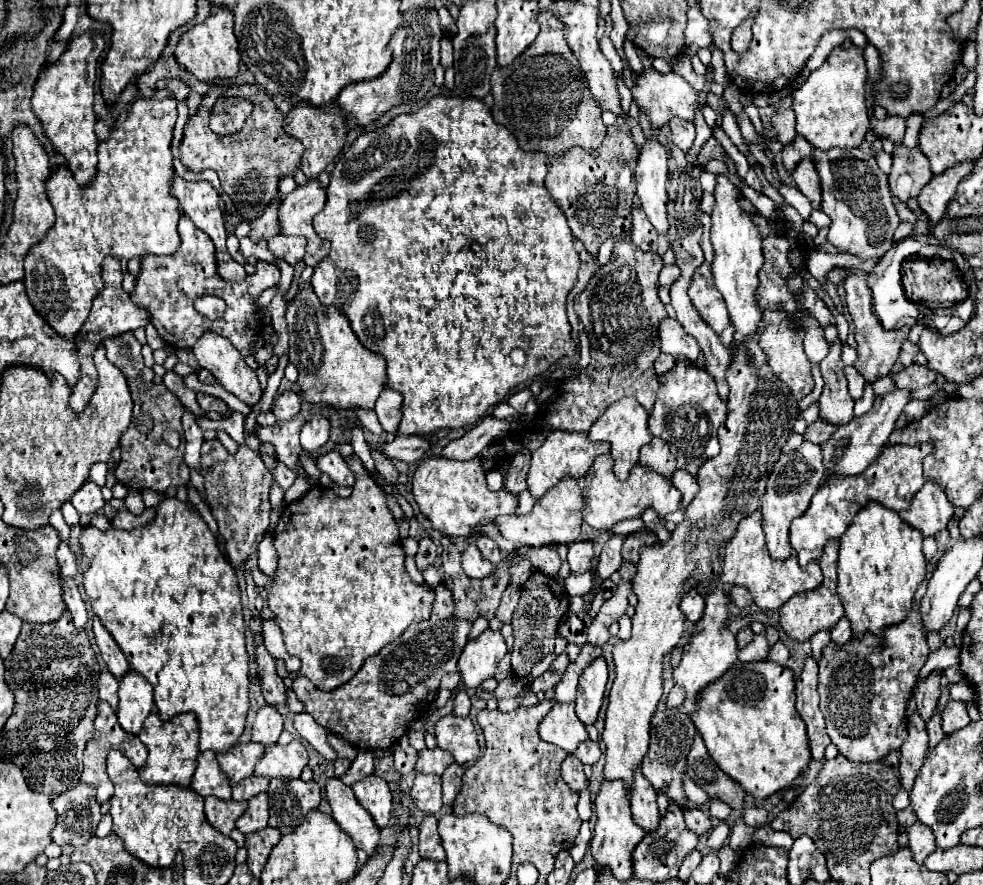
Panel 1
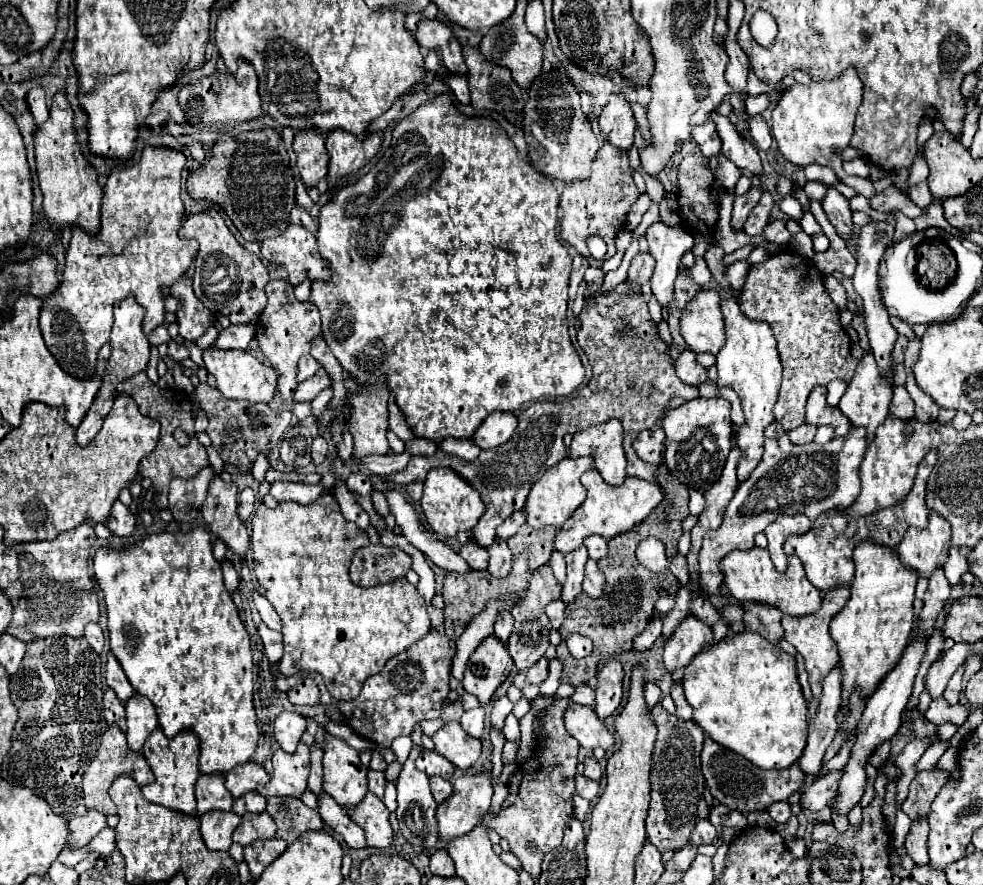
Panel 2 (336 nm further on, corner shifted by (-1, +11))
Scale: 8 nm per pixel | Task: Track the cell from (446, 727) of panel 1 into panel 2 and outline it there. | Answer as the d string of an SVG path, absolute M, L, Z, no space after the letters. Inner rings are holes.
M457 721L445 723L445 727L431 739L435 743L435 751L463 771L469 769L481 755L481 741L469 737Z

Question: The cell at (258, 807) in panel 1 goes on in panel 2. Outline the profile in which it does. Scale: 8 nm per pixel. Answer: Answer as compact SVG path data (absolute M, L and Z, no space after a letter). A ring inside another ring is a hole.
M245 813L241 825L237 827L237 833L233 833L233 841L247 847L257 839L273 839L277 833L275 821L269 817L269 813Z

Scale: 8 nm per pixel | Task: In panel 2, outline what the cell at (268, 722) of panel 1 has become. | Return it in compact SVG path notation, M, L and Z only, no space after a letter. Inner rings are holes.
M281 713L275 723L273 723L273 733L275 733L275 741L279 743L279 747L287 753L293 753L301 741L301 735L307 729L307 721L303 715L299 713Z

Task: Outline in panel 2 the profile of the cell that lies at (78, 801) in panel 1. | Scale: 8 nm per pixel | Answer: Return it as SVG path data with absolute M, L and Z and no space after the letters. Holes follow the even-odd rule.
M87 811L83 817L75 817L69 821L69 847L71 849L83 849L91 843L91 839L107 827L107 817L99 811Z

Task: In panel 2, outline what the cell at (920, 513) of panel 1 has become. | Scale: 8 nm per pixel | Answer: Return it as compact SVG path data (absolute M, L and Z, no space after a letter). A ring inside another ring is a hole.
M931 513L927 529L909 529L909 533L905 533L901 545L897 547L897 555L907 569L913 569L919 577L929 579L935 569L945 565L949 539L951 525L937 513Z

